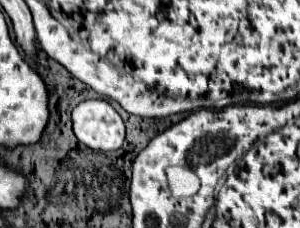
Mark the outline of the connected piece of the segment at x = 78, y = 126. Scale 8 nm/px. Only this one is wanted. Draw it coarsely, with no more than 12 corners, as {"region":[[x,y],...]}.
{"region":[[105,99],[73,109],[73,131],[93,151],[115,151],[125,123]]}

